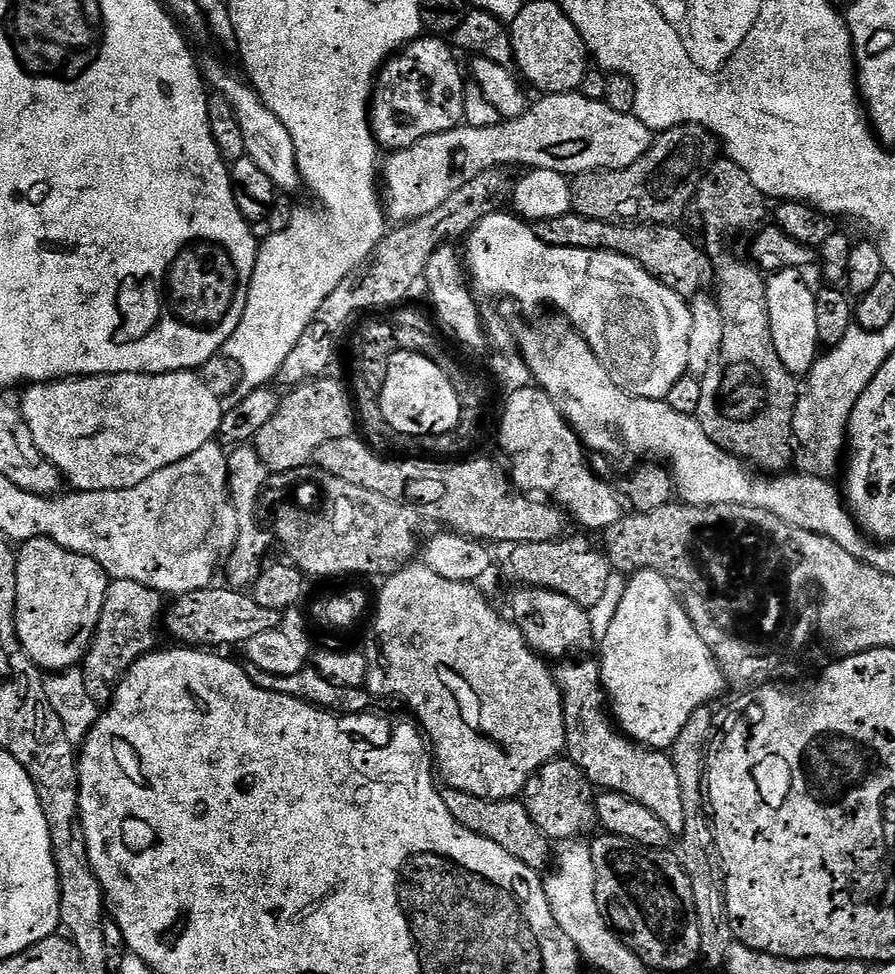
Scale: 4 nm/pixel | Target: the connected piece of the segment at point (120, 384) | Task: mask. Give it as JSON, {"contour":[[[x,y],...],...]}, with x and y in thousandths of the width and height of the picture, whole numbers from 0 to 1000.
{"contour":[[[218,381],[187,382],[175,386],[164,386],[158,382],[150,384],[127,384],[126,386],[86,386],[75,390],[60,390],[53,394],[37,394],[26,399],[27,408],[20,411],[20,418],[28,433],[34,437],[34,446],[38,446],[38,458],[49,469],[67,484],[73,494],[80,496],[79,500],[87,505],[113,505],[114,503],[141,503],[154,499],[154,495],[163,495],[168,487],[177,487],[185,478],[194,478],[194,474],[203,474],[203,470],[212,470],[217,462],[226,462],[226,458],[238,455],[242,451],[246,434],[253,419],[247,408],[235,405],[230,392],[223,390]]]}

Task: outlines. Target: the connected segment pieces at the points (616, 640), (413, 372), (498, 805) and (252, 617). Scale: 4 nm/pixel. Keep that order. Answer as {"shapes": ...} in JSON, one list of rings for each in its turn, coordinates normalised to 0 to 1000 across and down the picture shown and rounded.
{"shapes":[[[[712,587],[701,597],[701,604],[682,639],[680,650],[673,660],[675,675],[669,675],[670,691],[683,734],[692,751],[712,764],[734,770],[750,769],[762,754],[771,735],[781,727],[794,724],[811,707],[811,699],[799,672],[771,639],[769,625],[755,613],[756,605],[746,592],[734,587]]],[[[448,360],[439,366],[429,399],[425,406],[425,423],[444,449],[492,448],[504,446],[513,437],[516,409],[504,395],[503,388],[476,366],[467,361]]],[[[499,807],[492,809],[492,818],[494,823],[498,823],[498,832],[503,832],[505,839],[516,848],[521,848],[521,852],[547,864],[556,864],[556,869],[561,869],[565,877],[574,877],[579,885],[588,885],[588,889],[592,889],[598,895],[607,896],[613,890],[619,879],[618,868],[608,854],[601,852],[601,848],[597,848],[597,840],[592,840],[588,828],[580,820],[530,819],[530,815],[513,813]]],[[[238,602],[227,604],[220,608],[209,608],[206,612],[196,613],[185,624],[185,649],[193,653],[196,660],[201,663],[209,663],[220,667],[250,667],[250,664],[259,665],[272,663],[285,655],[287,651],[294,651],[313,645],[315,630],[311,626],[301,626],[291,622],[282,610],[273,606],[265,606],[258,602]]]]}

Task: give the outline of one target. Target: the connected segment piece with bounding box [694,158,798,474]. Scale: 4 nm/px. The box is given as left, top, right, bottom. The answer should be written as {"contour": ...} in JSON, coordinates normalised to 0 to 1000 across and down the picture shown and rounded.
{"contour":[[[812,162],[798,165],[778,196],[775,214],[782,217],[782,226],[791,237],[789,259],[794,264],[798,287],[804,291],[798,299],[798,307],[807,318],[809,347],[798,376],[782,390],[783,413],[777,428],[784,441],[789,441],[791,449],[807,462],[837,477],[846,476],[849,479],[846,482],[855,486],[876,487],[887,476],[885,434],[892,390],[874,376],[874,368],[869,368],[869,359],[865,359],[855,280],[835,266],[804,263],[817,242],[839,234],[848,235],[855,229],[854,221],[857,218],[859,221],[860,214],[854,209],[857,209],[856,202],[838,187],[838,179]]]}

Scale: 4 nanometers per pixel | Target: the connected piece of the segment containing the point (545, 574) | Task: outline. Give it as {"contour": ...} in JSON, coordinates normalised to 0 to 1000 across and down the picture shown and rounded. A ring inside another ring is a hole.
{"contour":[[[644,550],[640,554],[627,553],[625,556],[592,556],[578,559],[563,575],[563,591],[572,602],[606,604],[619,602],[623,610],[632,610],[639,616],[650,617],[654,623],[665,621],[667,614],[676,609],[678,594],[685,584],[678,571],[669,562],[657,554]]]}

